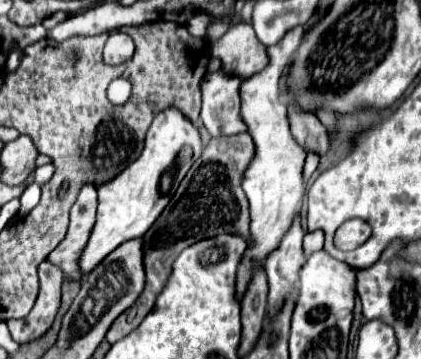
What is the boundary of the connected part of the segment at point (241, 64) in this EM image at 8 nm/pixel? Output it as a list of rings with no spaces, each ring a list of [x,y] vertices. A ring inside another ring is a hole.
[[[247,23],[231,25],[229,31],[213,43],[213,55],[221,59],[227,75],[241,79],[259,73],[269,61],[265,45],[259,43],[253,27]]]

